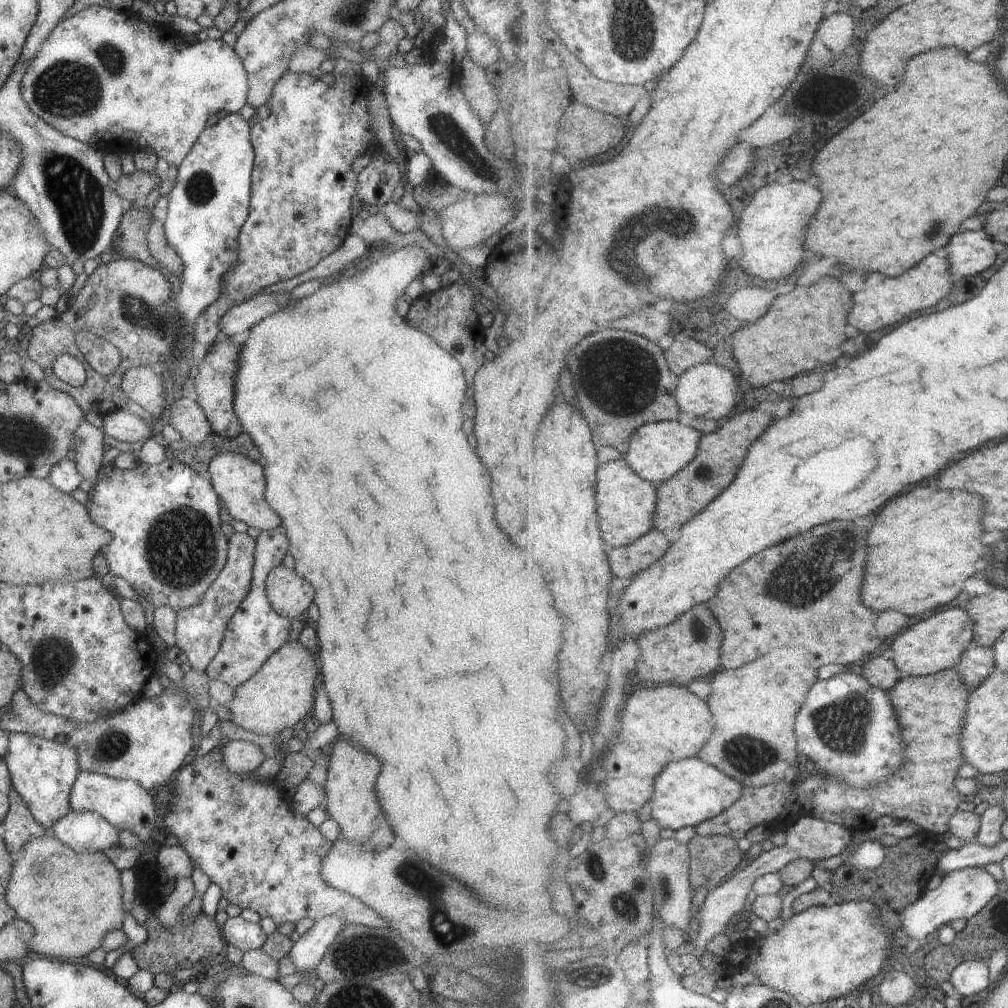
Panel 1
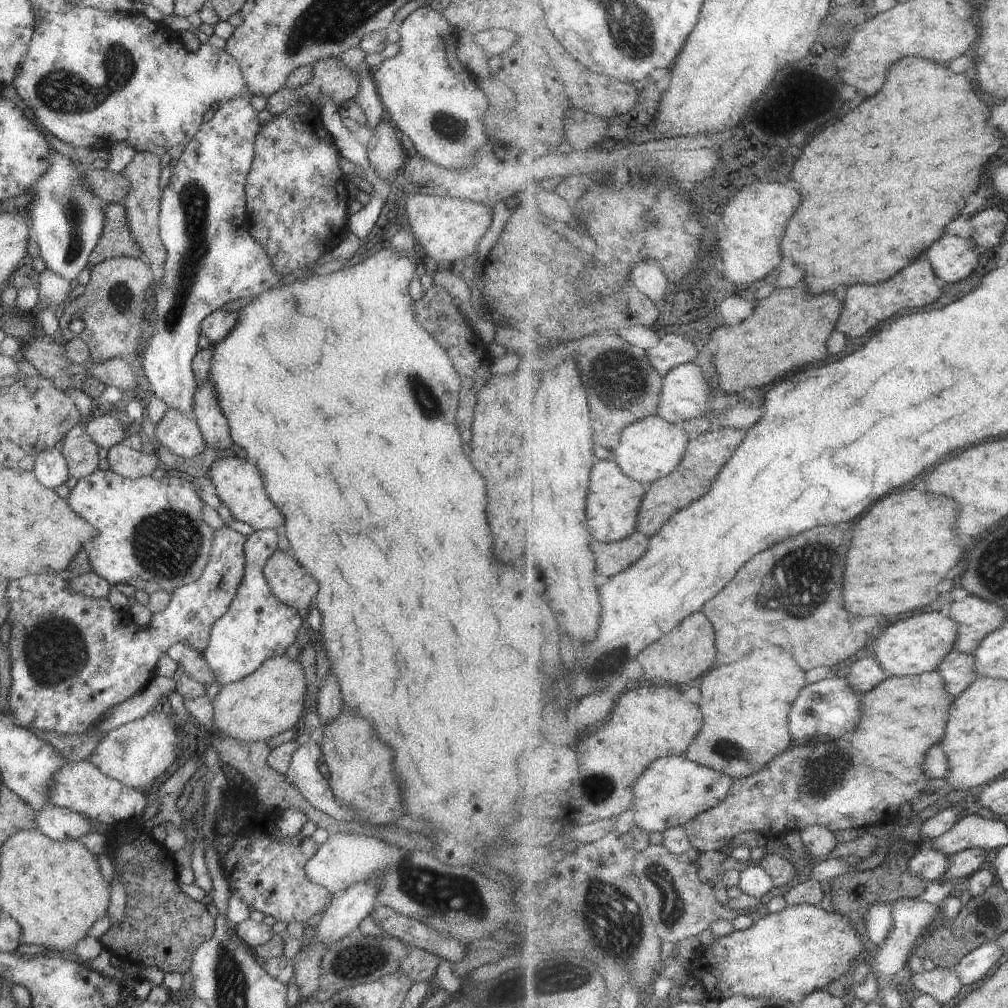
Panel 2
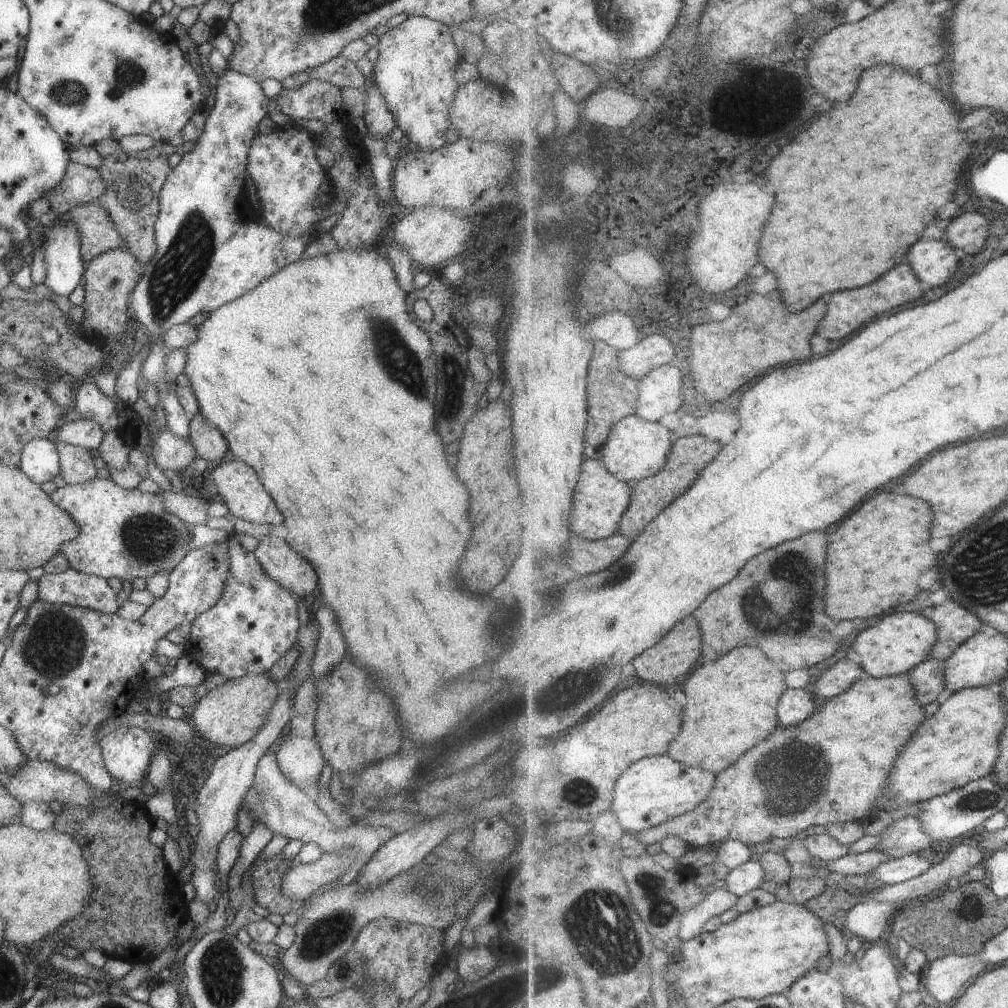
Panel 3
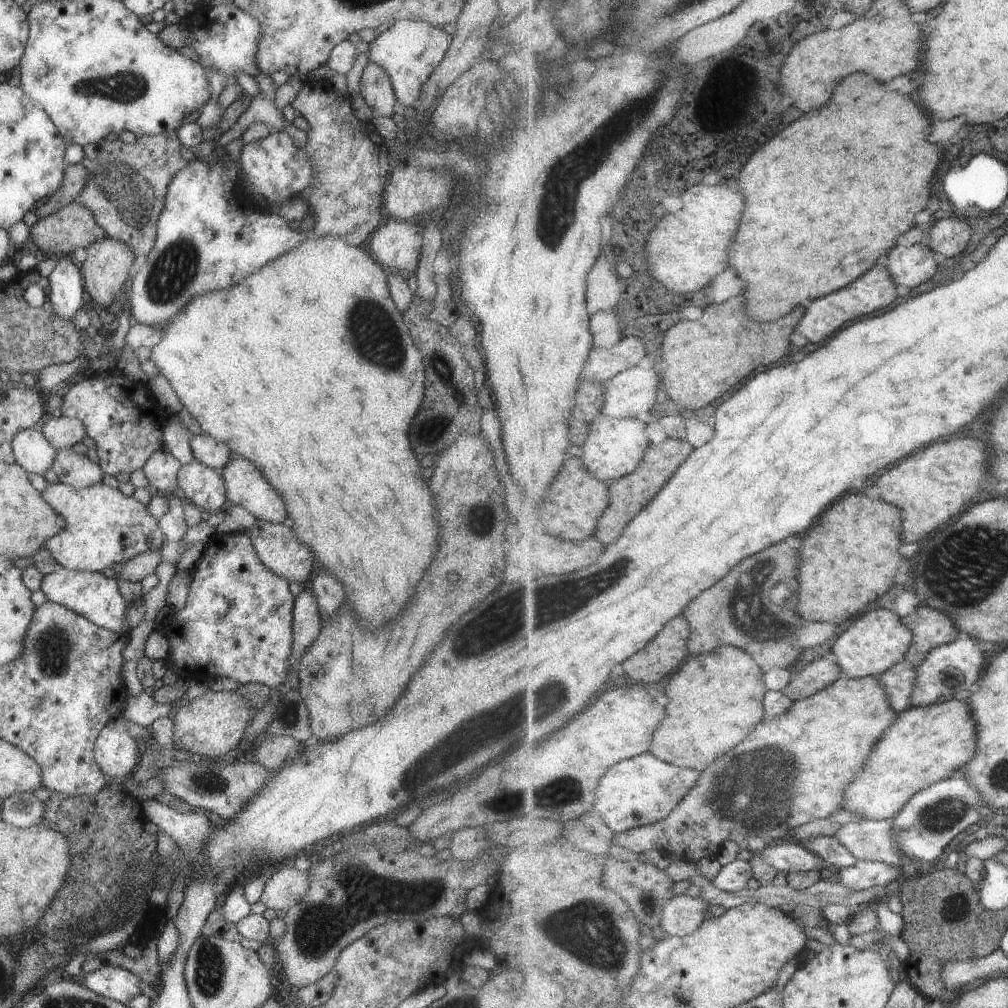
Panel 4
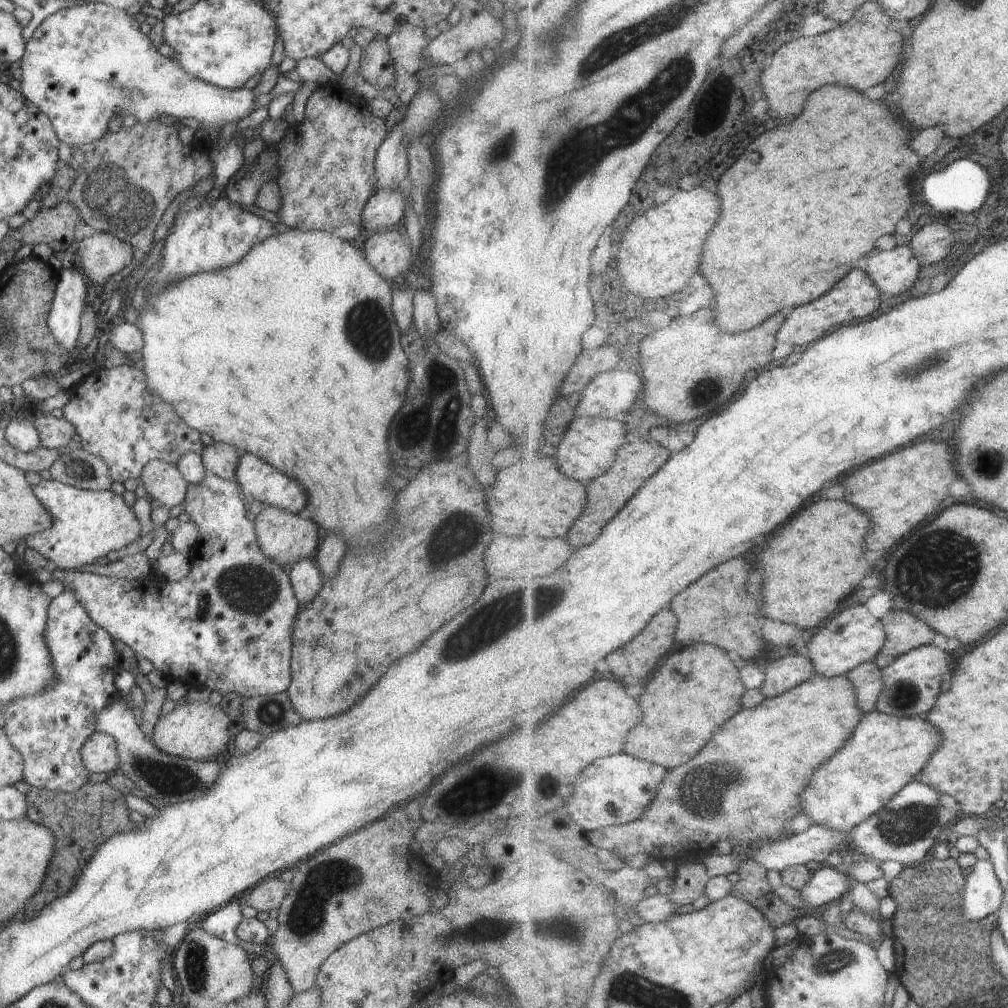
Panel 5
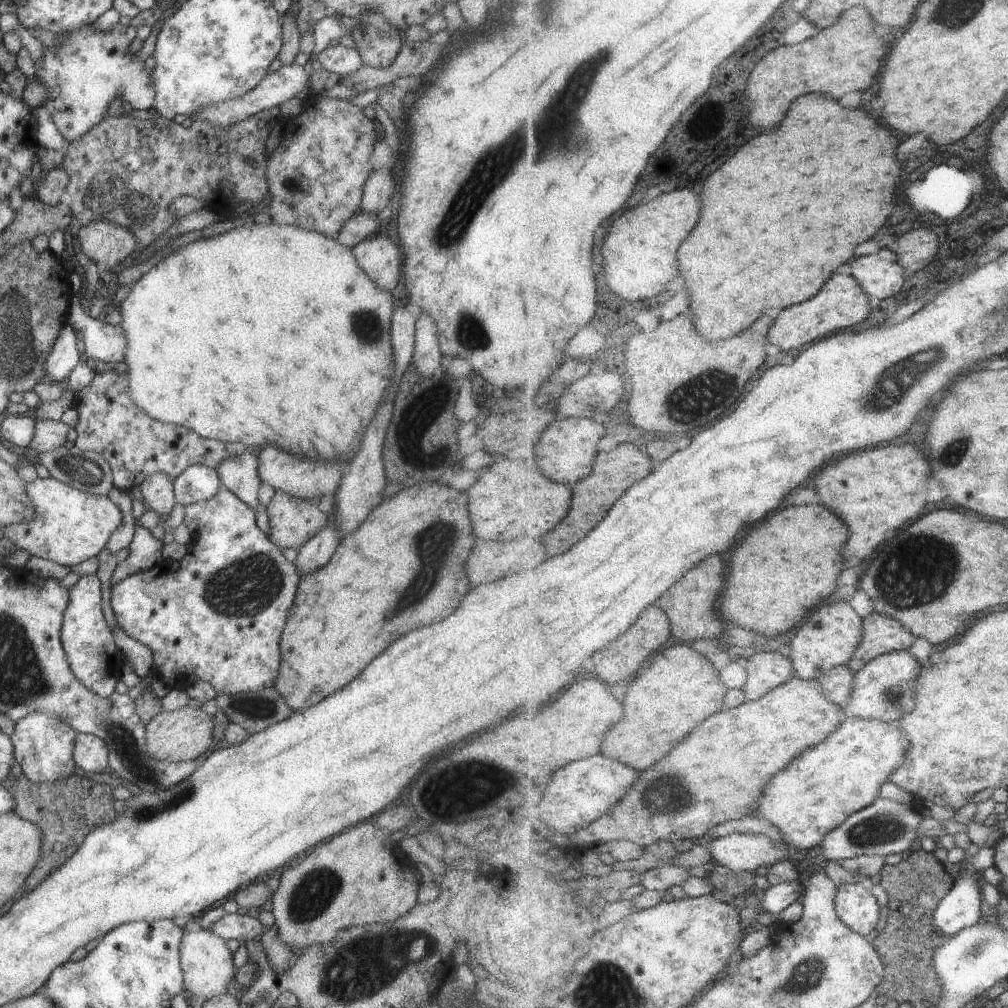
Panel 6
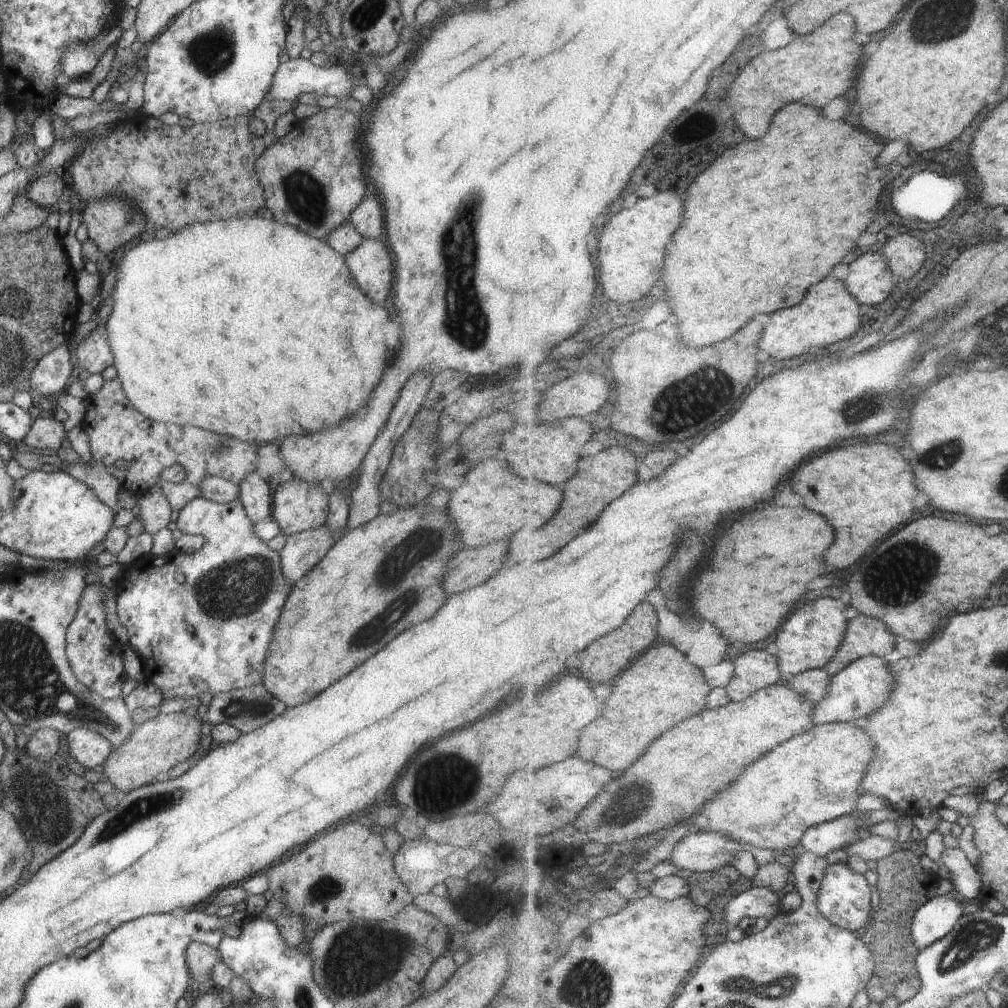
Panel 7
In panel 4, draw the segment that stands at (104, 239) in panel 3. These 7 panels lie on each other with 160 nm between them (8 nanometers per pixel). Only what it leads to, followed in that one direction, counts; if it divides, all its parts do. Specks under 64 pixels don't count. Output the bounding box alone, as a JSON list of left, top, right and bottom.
[29,200,107,256]

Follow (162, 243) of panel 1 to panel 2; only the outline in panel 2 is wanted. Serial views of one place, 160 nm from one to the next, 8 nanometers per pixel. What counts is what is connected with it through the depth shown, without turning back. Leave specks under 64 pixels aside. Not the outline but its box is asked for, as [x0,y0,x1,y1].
[117,152,165,265]

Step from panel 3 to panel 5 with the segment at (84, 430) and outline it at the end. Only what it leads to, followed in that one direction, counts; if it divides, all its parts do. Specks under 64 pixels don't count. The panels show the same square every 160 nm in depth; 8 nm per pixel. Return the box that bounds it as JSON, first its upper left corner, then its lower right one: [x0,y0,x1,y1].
[33,414,74,450]

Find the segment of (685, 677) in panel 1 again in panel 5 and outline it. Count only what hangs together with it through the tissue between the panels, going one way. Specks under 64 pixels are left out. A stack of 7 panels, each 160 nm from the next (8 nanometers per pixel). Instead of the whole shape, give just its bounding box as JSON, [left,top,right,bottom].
[607,610,677,680]

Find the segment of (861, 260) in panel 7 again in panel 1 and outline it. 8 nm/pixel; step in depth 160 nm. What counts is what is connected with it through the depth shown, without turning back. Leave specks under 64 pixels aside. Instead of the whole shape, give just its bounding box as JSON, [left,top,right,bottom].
[947,228,1002,278]

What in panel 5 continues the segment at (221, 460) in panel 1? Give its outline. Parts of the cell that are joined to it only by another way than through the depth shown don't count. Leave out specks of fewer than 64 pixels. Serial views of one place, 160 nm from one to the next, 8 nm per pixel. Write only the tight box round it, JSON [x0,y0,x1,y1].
[234,454,306,514]

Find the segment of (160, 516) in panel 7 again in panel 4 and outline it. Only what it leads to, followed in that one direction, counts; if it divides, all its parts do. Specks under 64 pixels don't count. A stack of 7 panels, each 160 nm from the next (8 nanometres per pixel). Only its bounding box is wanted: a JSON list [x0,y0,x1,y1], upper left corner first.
[140,448,182,496]

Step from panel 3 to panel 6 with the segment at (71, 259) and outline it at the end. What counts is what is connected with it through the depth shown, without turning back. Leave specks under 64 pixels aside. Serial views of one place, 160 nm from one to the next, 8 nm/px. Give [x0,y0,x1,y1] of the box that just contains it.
[43,312,82,383]

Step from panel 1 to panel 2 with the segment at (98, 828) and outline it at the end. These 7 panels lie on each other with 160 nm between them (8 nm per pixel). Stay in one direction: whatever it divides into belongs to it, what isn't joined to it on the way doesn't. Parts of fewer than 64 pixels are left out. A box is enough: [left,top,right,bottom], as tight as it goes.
[36,805,91,840]

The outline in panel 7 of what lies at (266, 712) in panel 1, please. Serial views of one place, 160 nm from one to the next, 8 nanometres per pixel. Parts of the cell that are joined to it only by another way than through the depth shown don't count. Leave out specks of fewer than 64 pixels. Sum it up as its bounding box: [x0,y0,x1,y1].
[100,711,201,794]

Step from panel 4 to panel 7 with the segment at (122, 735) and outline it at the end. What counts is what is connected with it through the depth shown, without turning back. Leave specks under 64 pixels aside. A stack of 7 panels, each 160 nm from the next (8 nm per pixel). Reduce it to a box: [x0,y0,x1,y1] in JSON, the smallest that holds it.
[66,727,111,769]

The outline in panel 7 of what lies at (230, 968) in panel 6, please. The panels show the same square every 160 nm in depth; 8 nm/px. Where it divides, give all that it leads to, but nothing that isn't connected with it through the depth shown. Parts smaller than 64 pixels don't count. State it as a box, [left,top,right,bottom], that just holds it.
[186,941,220,985]

